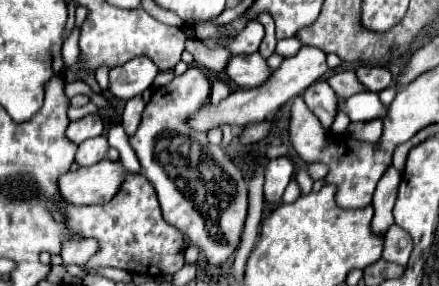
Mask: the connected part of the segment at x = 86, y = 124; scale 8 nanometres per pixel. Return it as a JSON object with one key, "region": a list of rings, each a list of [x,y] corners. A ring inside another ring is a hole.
{"region":[[[88,114],[80,120],[74,120],[68,124],[68,130],[66,130],[66,136],[74,142],[74,144],[80,144],[88,138],[94,138],[94,136],[100,136],[104,130],[104,122],[100,118],[100,114]]]}

